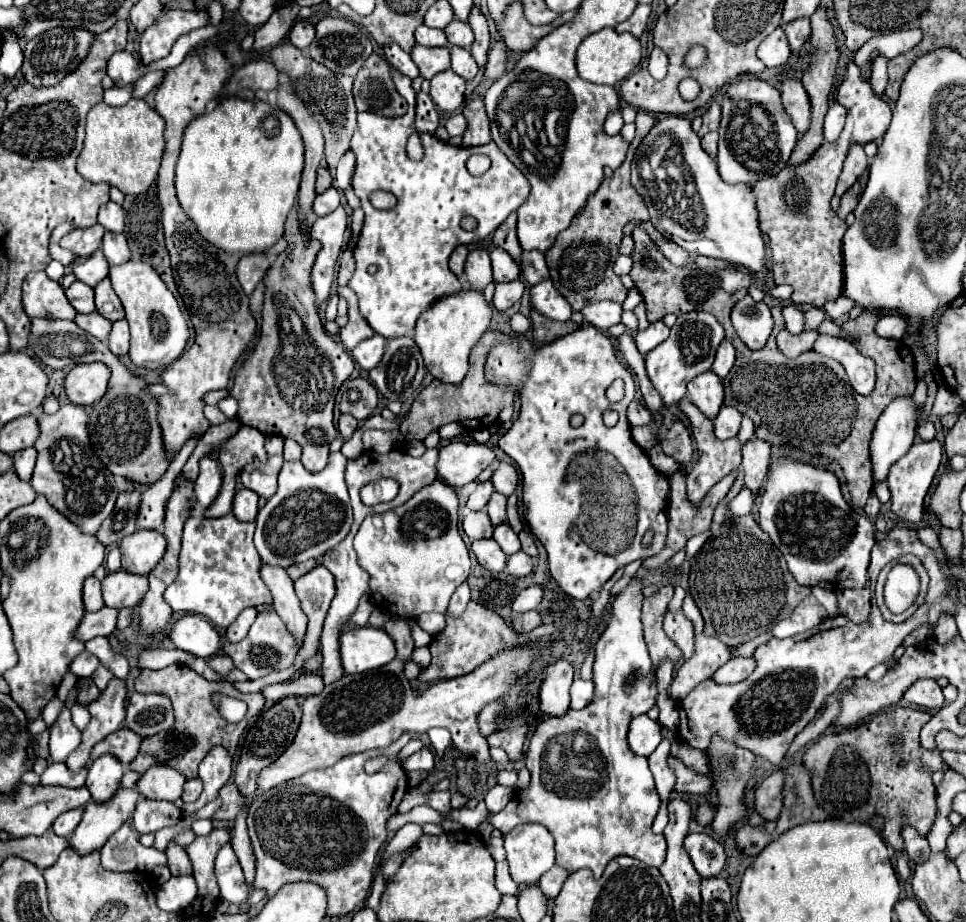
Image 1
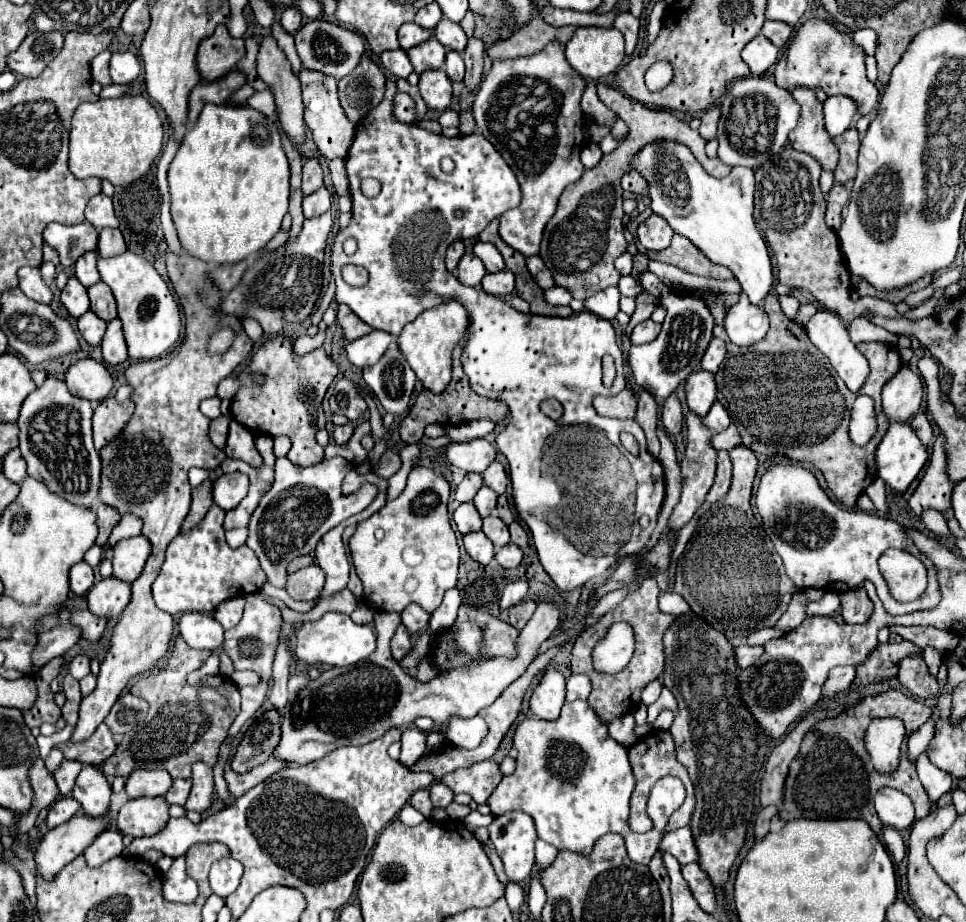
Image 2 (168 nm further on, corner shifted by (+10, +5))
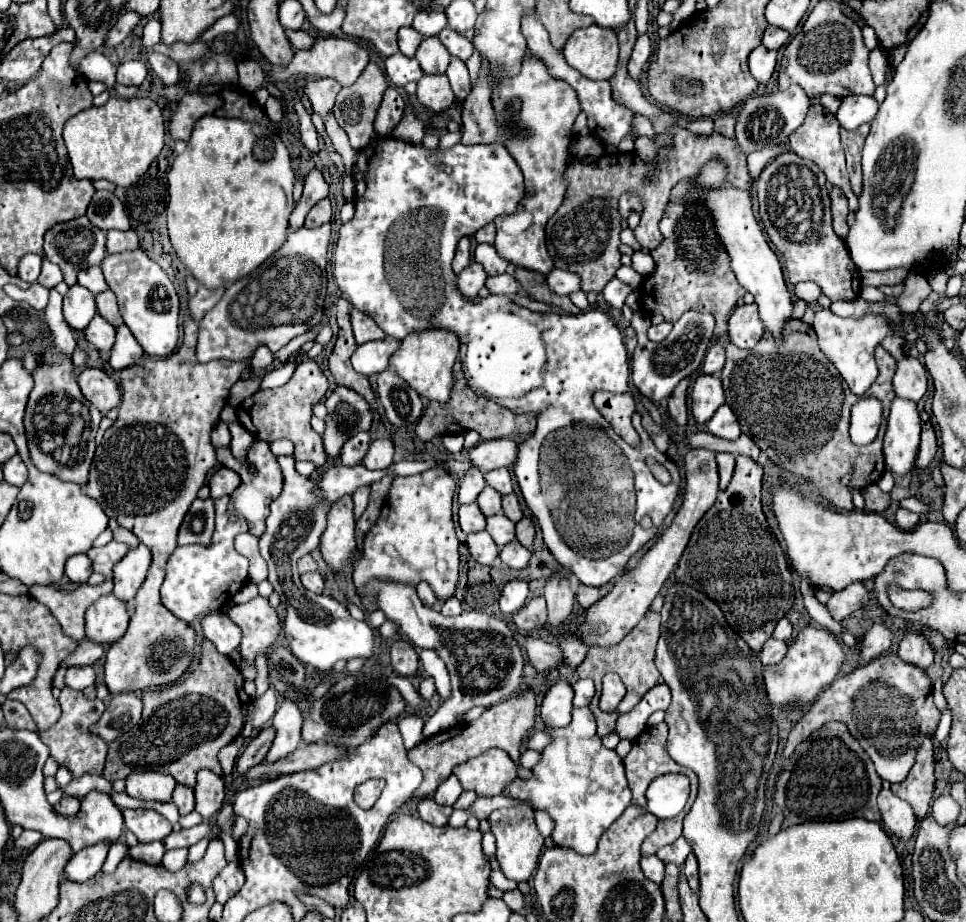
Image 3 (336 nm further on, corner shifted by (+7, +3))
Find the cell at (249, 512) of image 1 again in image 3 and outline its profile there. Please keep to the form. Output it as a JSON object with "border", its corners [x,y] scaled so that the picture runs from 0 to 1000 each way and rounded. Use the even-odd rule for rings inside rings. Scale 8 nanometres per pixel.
{"border":[[[228,507],[215,520],[215,528],[217,528],[217,539],[219,541],[232,539],[232,537],[240,537],[246,526],[248,526],[248,515],[244,515],[244,511],[240,511],[236,507]]]}

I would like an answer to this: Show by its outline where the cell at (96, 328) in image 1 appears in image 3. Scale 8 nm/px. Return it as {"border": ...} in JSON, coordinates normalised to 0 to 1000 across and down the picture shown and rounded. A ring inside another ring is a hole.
{"border":[[[99,342],[93,352],[89,355],[89,368],[104,382],[111,382],[118,376],[120,370],[120,357],[104,342]]]}

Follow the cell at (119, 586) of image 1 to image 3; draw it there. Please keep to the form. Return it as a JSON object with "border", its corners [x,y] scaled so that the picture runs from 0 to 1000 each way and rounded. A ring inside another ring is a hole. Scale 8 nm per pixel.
{"border":[[[108,645],[89,663],[89,689],[101,700],[116,700],[130,687],[133,674],[133,656]]]}

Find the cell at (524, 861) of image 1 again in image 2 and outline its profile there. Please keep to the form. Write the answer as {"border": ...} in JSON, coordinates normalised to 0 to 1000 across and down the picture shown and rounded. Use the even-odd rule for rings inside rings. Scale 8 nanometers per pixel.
{"border":[[[531,880],[512,886],[506,895],[508,914],[521,934],[523,947],[531,958],[550,949],[554,936],[556,901],[552,888],[546,882]]]}

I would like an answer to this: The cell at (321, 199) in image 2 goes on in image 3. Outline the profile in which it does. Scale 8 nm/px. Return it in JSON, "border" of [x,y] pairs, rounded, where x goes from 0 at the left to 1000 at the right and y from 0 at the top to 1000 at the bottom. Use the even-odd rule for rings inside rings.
{"border":[[[333,216],[331,220],[327,220],[321,231],[317,233],[317,240],[315,240],[315,246],[331,246],[335,242],[340,242],[344,235],[344,222],[342,222],[342,216]]]}

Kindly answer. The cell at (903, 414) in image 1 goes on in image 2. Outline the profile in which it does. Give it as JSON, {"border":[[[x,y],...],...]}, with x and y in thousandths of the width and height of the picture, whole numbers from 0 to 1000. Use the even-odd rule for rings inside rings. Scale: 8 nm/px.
{"border":[[[933,398],[933,402],[914,422],[914,448],[920,454],[920,459],[941,457],[949,448],[953,431],[953,411],[941,398]]]}

